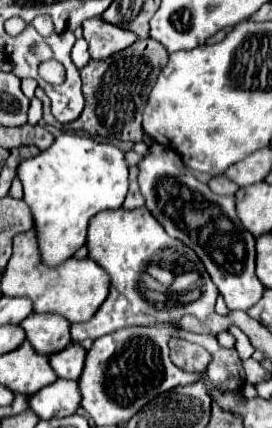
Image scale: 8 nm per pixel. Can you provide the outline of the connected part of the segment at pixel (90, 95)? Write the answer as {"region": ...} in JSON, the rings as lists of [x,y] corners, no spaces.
{"region":[[[153,38],[137,40],[127,50],[113,54],[105,60],[89,60],[81,70],[81,88],[85,96],[85,108],[81,116],[71,124],[59,124],[49,108],[49,98],[41,88],[35,90],[35,96],[43,102],[43,118],[47,124],[63,130],[63,132],[87,132],[91,136],[103,136],[103,138],[119,138],[119,140],[131,140],[141,142],[143,140],[143,128],[141,128],[141,114],[147,102],[147,94],[151,92],[151,86],[155,84],[155,78],[159,76],[161,68],[167,64],[167,50],[163,44],[155,42]]]}

